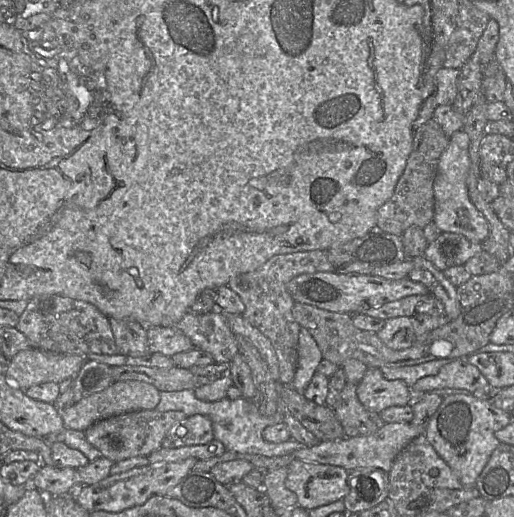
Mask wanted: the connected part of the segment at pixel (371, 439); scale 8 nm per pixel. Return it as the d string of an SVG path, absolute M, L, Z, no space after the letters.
M408 422L385 423L378 431L364 436L346 437L337 440L319 441L315 445L298 449L291 455L294 459L340 466L347 471L357 469L378 469L389 473L400 451L413 439L424 436Z

